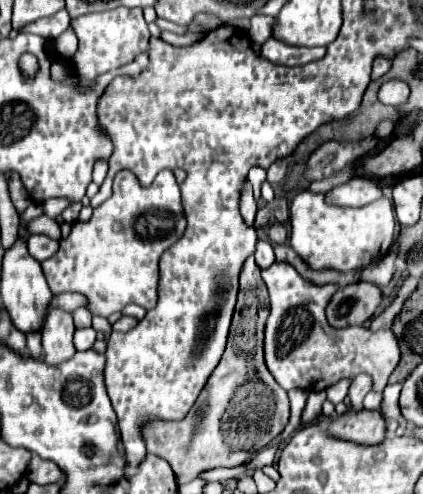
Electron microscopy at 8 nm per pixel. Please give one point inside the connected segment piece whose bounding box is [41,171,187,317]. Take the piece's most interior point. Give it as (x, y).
(113, 260)

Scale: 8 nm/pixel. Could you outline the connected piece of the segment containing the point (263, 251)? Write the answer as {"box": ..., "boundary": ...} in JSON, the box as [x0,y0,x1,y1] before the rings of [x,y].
{"box":[255,243,275,269],"boundary":[[[257,243],[257,249],[255,249],[255,261],[261,269],[267,269],[275,263],[275,253],[273,253],[273,247],[271,243]]]}

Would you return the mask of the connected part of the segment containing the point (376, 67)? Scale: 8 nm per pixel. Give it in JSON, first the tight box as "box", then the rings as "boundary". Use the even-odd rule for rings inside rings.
{"box":[371,57,391,81],"boundary":[[[377,57],[377,59],[373,61],[373,75],[371,75],[371,79],[377,81],[379,77],[383,77],[383,75],[389,71],[389,67],[391,67],[391,61],[389,61],[389,59]]]}

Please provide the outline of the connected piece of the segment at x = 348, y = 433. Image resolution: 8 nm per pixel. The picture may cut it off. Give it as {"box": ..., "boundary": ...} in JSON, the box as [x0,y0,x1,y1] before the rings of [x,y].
{"box":[329,409,387,445],"boundary":[[[351,409],[329,423],[329,433],[339,439],[351,439],[363,445],[375,445],[385,439],[387,421],[379,409]]]}

